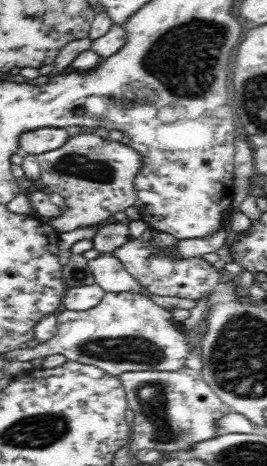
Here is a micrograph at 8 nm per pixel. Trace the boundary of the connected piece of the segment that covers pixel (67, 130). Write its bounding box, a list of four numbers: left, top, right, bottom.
[19,127,92,154]

